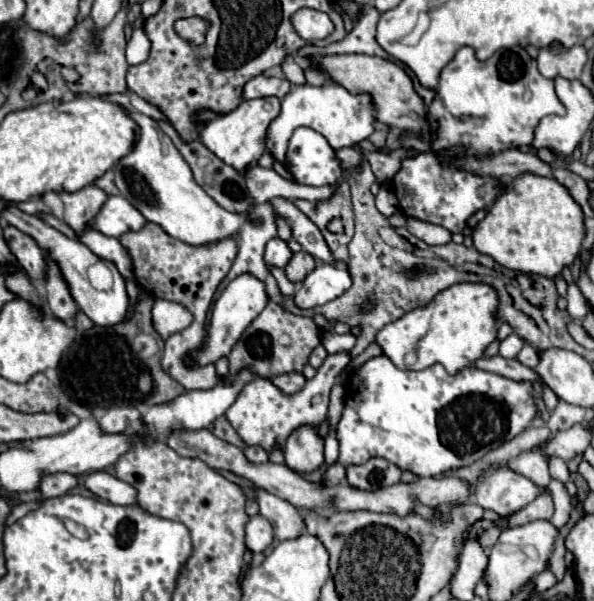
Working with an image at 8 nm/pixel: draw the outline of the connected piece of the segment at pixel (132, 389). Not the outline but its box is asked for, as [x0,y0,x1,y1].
[60,291,184,407]

